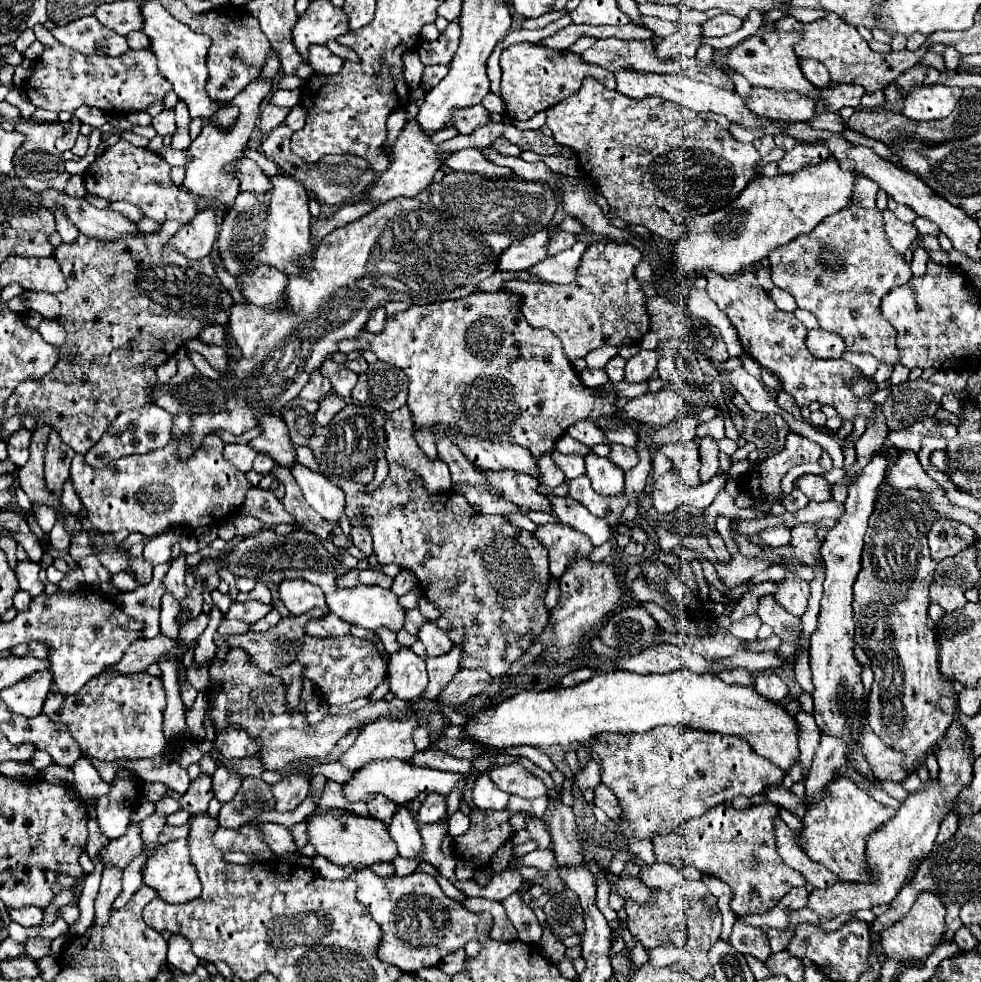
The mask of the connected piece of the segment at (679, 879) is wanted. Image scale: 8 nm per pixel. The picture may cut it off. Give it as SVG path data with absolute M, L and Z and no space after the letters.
M653 863L641 869L641 881L651 889L673 889L683 883L683 875L669 863Z

